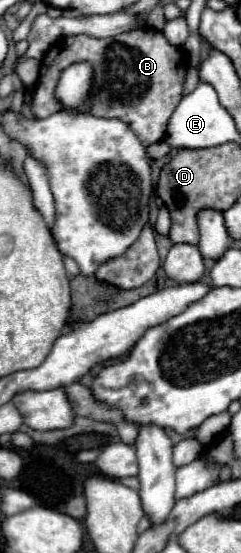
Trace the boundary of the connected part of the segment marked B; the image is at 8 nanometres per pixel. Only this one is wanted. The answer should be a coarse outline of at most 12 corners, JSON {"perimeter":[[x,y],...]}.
{"perimeter":[[149,27],[57,41],[31,111],[61,111],[61,69],[93,61],[91,113],[163,141],[187,55]]}

